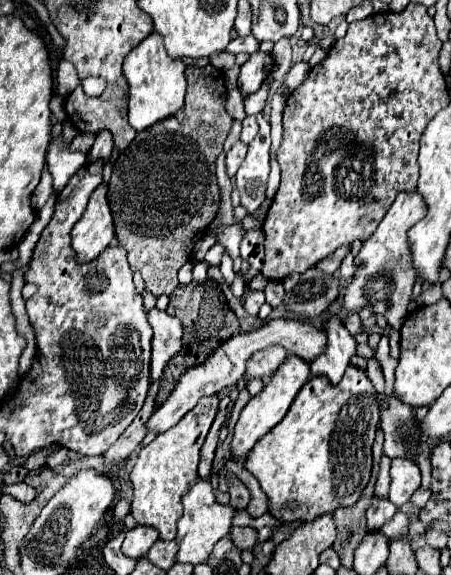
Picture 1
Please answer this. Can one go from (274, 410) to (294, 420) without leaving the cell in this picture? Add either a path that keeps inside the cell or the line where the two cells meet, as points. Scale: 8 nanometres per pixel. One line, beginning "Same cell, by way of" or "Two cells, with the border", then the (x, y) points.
Two cells, with the border (246, 458), (249, 451), (253, 449), (253, 445), (260, 441), (263, 435), (271, 431), (277, 423), (281, 422), (301, 387), (312, 376)

